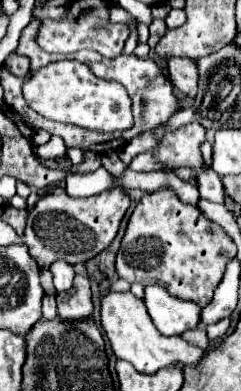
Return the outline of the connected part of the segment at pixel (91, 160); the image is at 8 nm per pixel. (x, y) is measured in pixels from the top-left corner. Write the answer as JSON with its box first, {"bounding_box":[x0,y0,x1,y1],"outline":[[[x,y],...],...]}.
{"bounding_box":[72,152,102,174],"outline":[[[84,152],[84,162],[80,166],[72,166],[72,172],[82,172],[82,174],[88,174],[88,172],[94,172],[102,166],[100,162],[100,156],[98,154],[92,154],[92,152]]]}

